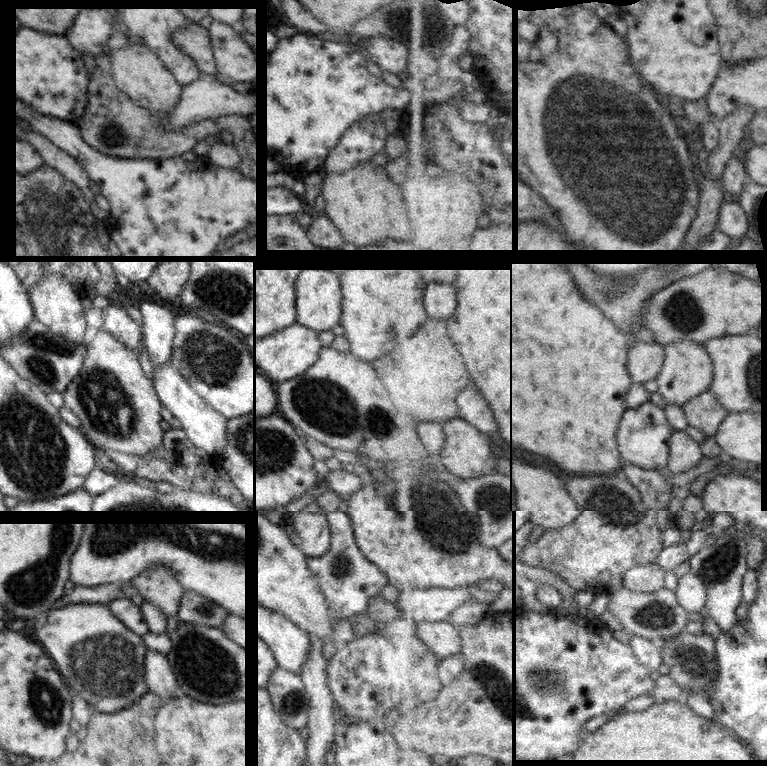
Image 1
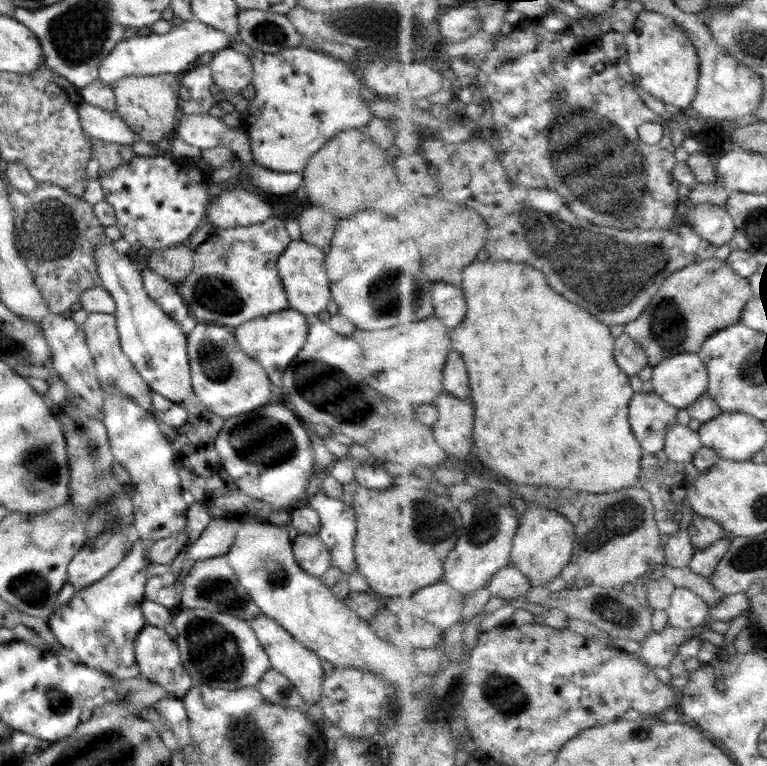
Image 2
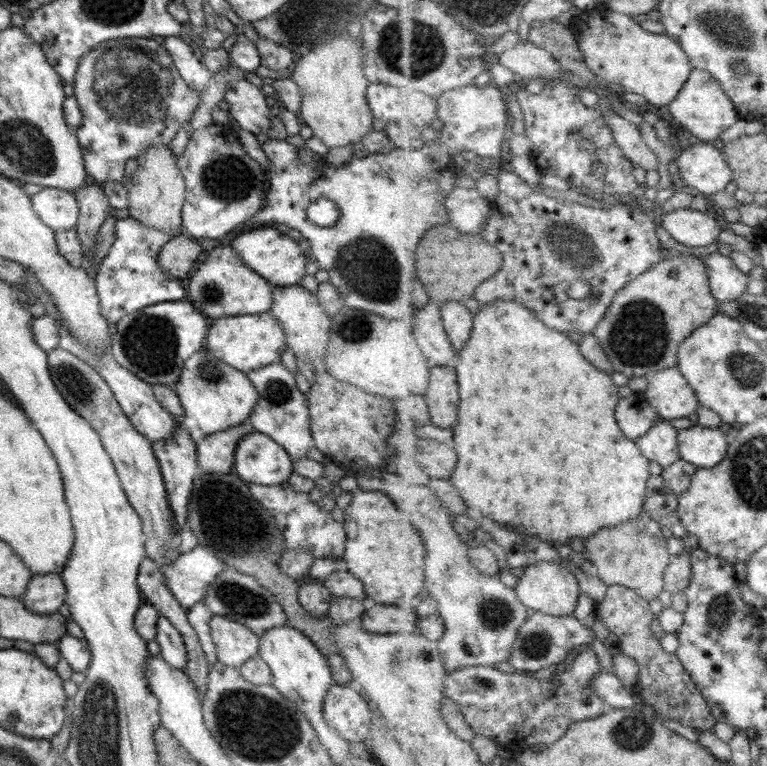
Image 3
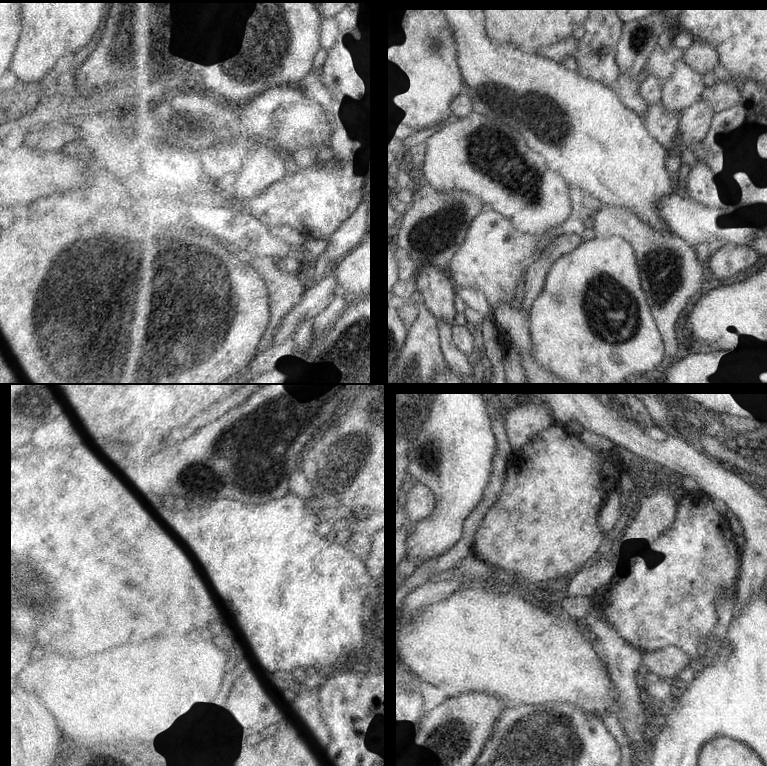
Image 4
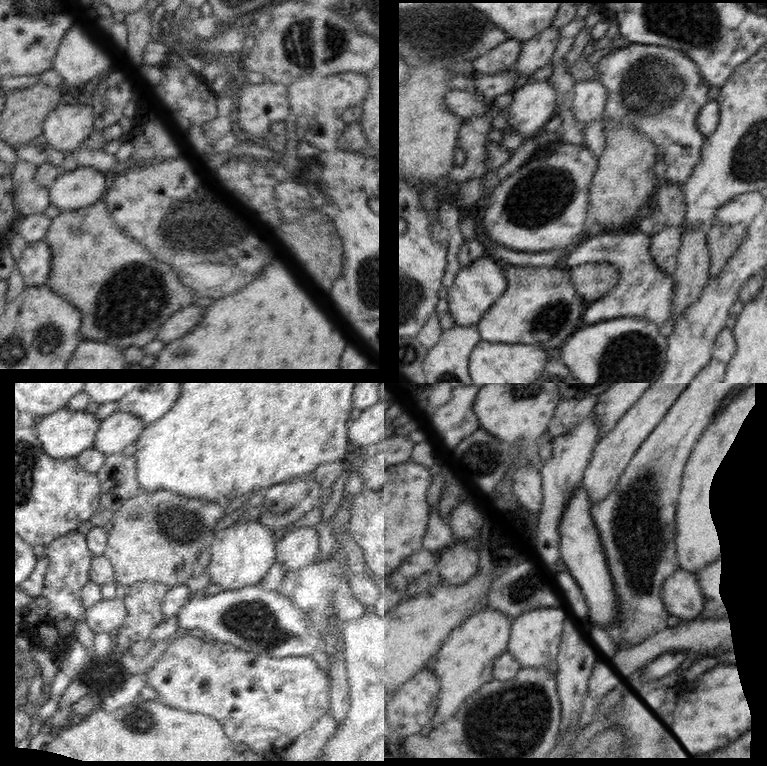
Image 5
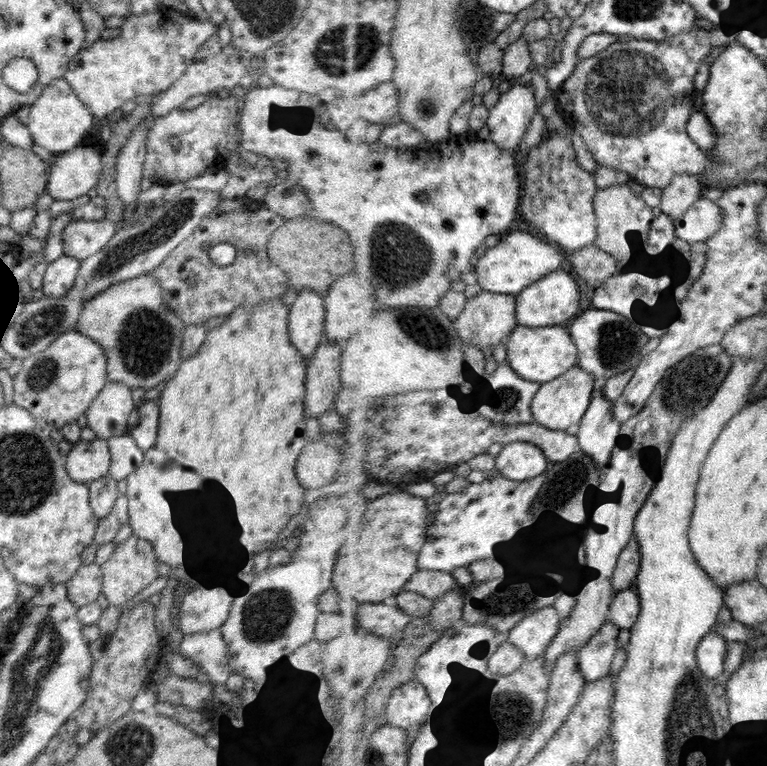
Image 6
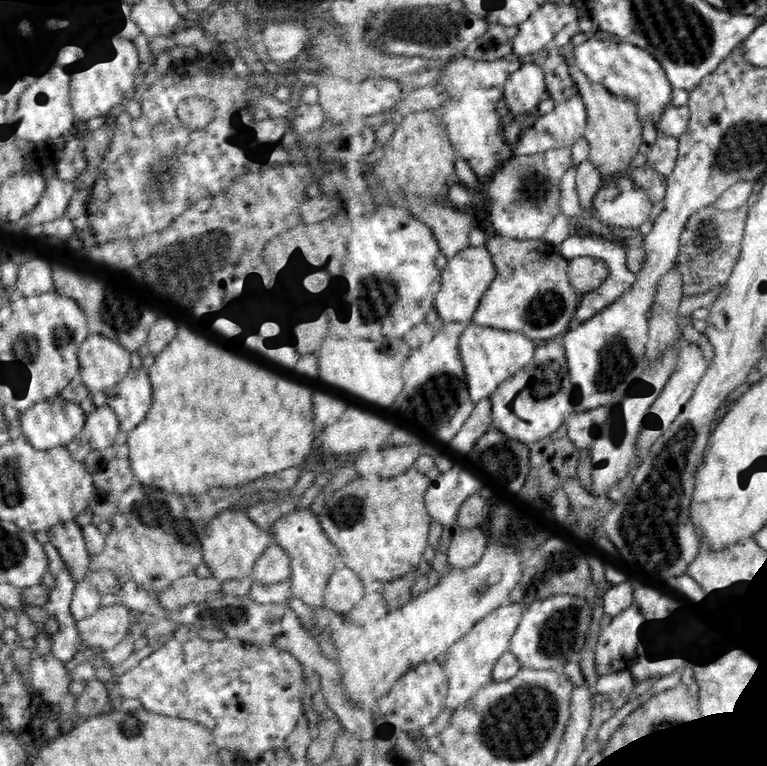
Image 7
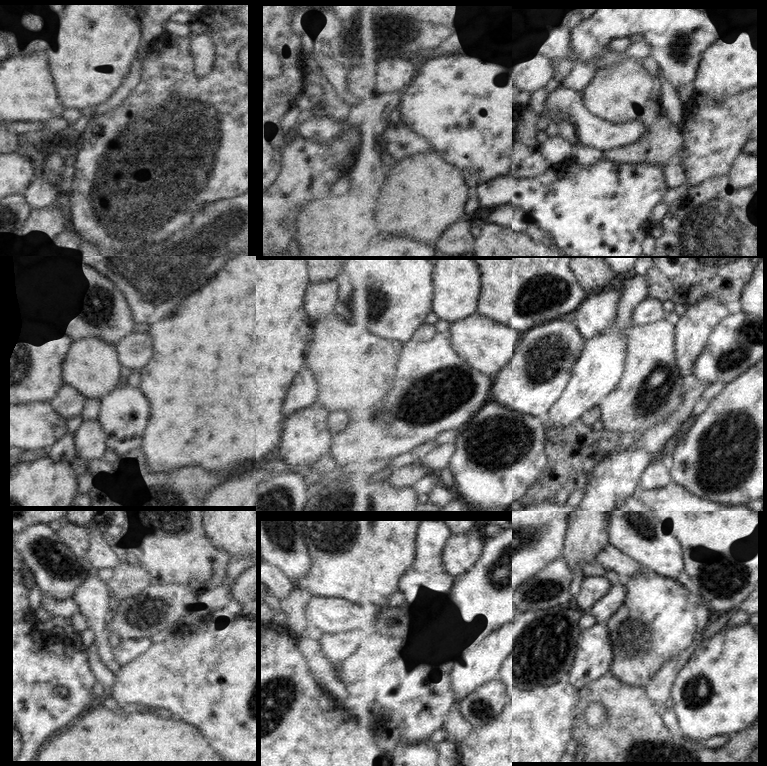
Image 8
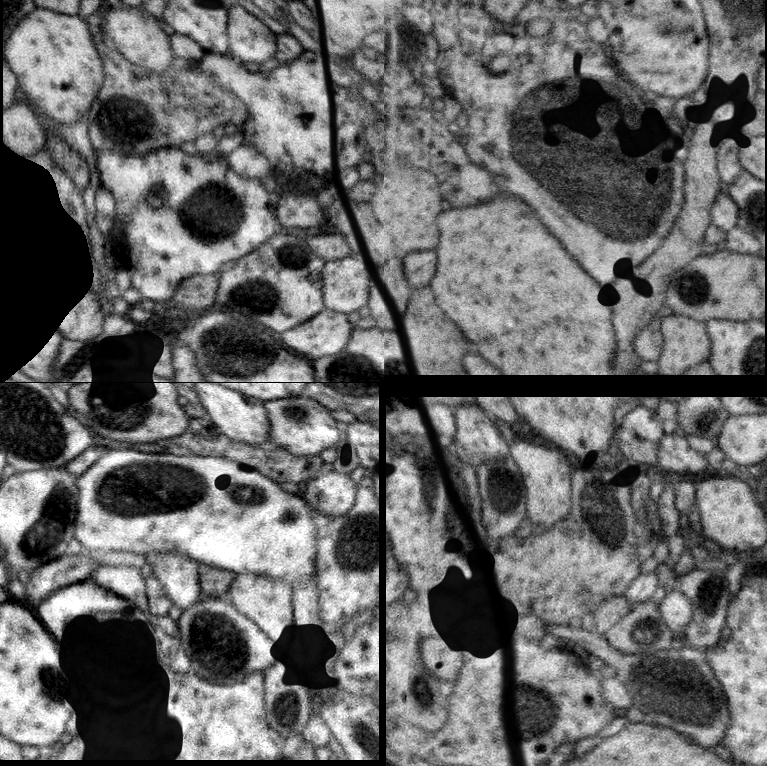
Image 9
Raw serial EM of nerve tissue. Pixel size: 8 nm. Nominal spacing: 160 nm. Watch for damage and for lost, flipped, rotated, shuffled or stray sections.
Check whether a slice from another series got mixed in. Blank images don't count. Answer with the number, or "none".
4

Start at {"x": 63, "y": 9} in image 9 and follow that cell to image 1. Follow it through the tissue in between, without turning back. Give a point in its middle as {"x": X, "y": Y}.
{"x": 47, "y": 17}

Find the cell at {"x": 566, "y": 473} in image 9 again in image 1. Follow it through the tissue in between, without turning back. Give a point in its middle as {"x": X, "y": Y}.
{"x": 547, "y": 509}

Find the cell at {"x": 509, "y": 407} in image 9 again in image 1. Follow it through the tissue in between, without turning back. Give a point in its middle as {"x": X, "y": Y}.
{"x": 475, "y": 409}

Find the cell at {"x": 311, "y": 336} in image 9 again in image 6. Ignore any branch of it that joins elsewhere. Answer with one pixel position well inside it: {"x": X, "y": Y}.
{"x": 543, "y": 355}

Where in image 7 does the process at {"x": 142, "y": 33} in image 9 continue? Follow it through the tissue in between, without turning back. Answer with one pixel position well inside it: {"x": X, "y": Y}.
{"x": 614, "y": 127}

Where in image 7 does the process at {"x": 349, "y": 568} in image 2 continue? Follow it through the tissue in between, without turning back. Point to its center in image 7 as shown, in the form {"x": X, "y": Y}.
{"x": 445, "y": 496}

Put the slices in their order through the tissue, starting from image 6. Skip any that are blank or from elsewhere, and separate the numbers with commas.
6, 3, 5, 7, 2, 8, 1, 9

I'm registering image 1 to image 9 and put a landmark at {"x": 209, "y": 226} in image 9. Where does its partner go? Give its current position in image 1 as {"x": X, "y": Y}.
{"x": 200, "y": 218}

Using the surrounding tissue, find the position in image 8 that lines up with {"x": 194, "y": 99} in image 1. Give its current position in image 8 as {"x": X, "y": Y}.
{"x": 578, "y": 100}

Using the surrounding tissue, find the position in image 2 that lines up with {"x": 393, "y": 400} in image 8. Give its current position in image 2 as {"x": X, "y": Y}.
{"x": 373, "y": 396}

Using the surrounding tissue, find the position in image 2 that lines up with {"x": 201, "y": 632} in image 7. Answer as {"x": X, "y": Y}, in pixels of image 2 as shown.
{"x": 571, "y": 642}

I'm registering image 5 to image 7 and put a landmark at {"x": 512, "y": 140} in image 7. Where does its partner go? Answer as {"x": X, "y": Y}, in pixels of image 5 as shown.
{"x": 519, "y": 149}

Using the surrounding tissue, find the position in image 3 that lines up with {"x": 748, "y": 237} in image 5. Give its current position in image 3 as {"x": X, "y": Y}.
{"x": 38, "y": 231}

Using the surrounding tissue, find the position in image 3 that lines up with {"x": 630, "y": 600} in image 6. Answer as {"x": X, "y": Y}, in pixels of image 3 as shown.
{"x": 146, "y": 604}

